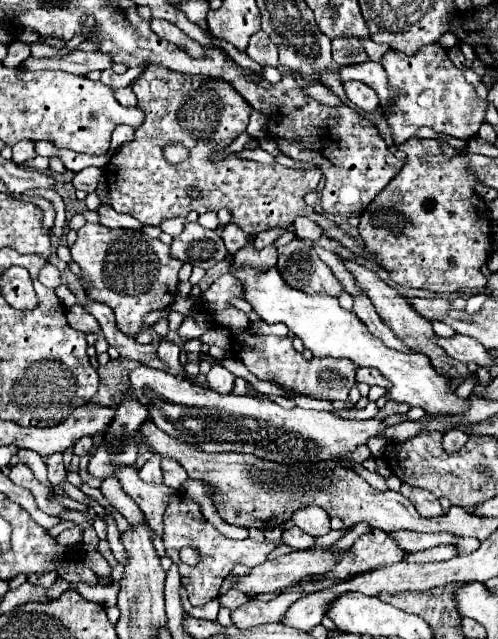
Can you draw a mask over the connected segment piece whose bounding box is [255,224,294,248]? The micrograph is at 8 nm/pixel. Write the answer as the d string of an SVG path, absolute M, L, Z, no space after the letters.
M293 224L286 226L285 228L271 228L267 232L261 232L257 238L255 238L255 246L257 248L265 248L265 244L273 244L283 232L294 232Z

